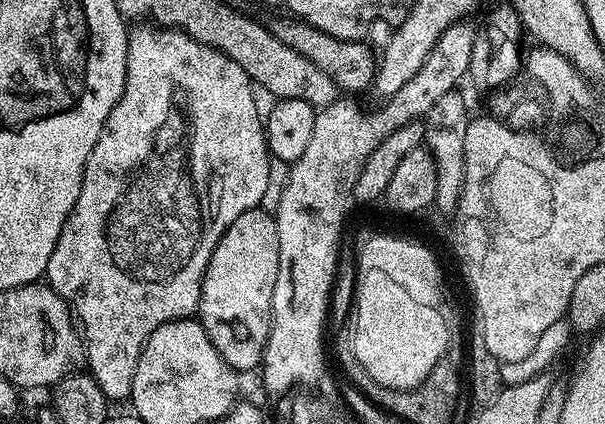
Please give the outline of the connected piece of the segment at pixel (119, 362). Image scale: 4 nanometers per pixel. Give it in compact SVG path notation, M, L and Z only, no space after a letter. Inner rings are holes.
M143 22L130 29L127 37L127 77L123 93L103 124L101 138L97 146L93 146L93 154L89 154L85 162L81 194L65 226L61 226L61 238L57 238L53 254L49 254L49 266L45 273L46 283L50 284L61 299L70 304L72 313L81 325L86 367L97 386L101 386L101 390L107 395L108 401L126 401L130 397L133 370L137 370L141 350L149 334L153 334L157 326L165 326L165 322L174 320L186 320L198 313L203 275L217 242L223 237L228 226L237 222L241 214L245 214L245 210L260 207L263 203L265 186L269 186L269 166L273 157L267 151L265 124L261 119L261 112L259 116L258 106L255 105L254 91L256 92L253 81L247 77L245 70L241 70L241 66L237 66L233 58L229 58L218 48L199 44L192 36L186 36L177 28L160 28Z

